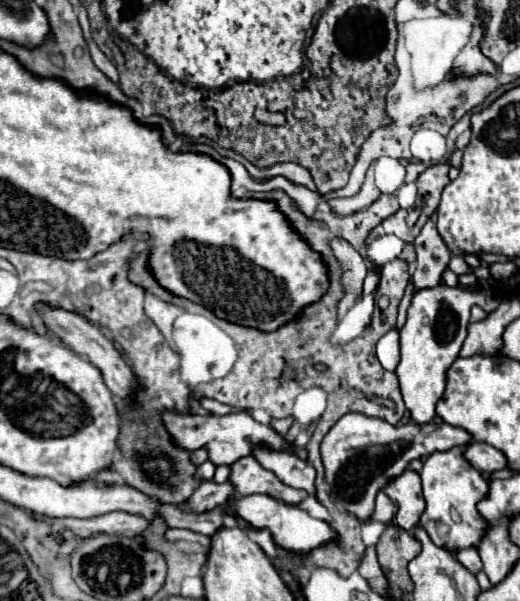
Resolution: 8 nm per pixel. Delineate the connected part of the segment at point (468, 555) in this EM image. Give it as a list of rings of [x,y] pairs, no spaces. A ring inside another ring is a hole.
[[[469,547],[469,549],[461,549],[455,553],[455,559],[465,567],[469,569],[473,575],[477,575],[481,569],[483,569],[483,563],[481,563],[481,557],[477,553],[477,549]]]

